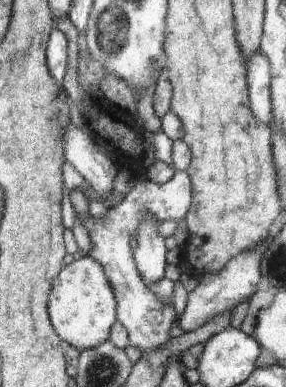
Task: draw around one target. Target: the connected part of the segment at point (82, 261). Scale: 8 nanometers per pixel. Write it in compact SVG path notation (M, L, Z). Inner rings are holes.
M83 255L62 267L52 280L47 310L58 337L81 352L96 348L108 339L110 327L117 318L116 302L113 286L103 265L94 258Z

